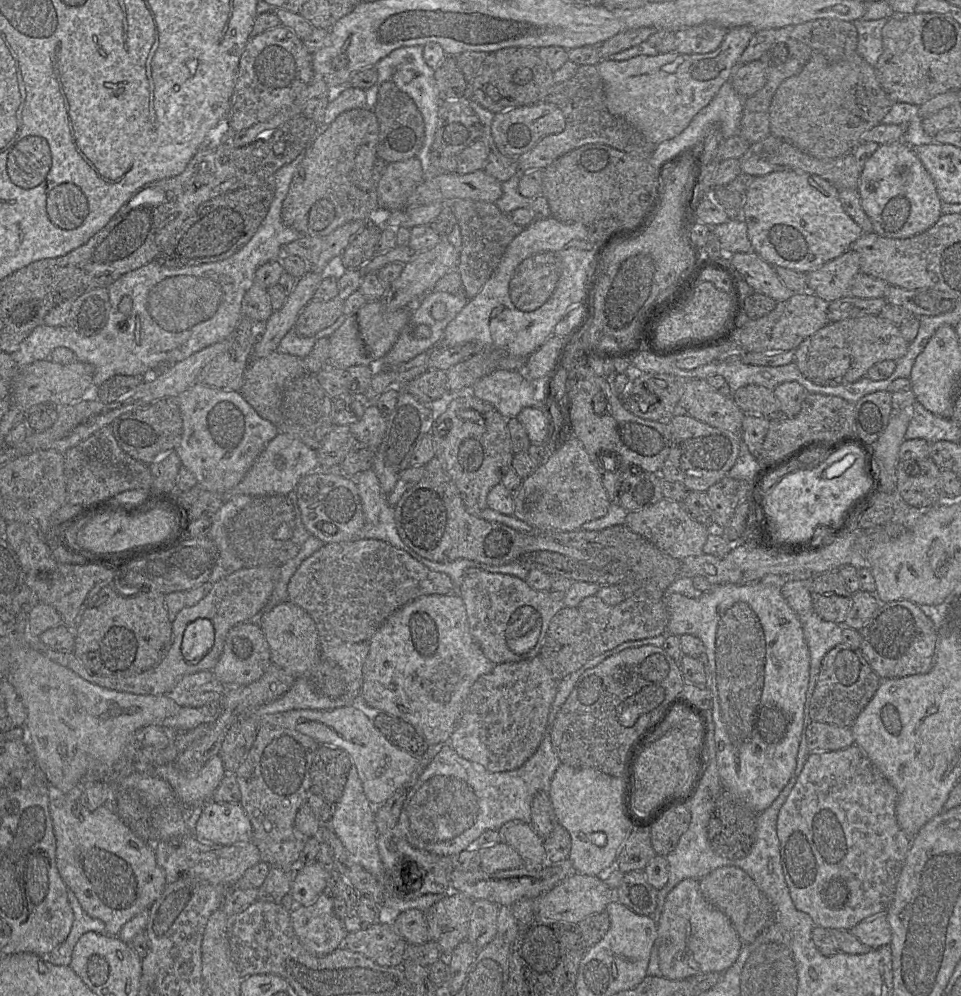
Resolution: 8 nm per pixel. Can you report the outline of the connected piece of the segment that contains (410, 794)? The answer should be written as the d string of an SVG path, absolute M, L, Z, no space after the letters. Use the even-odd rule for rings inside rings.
M666 635L622 643L612 650L591 657L581 668L560 680L549 709L542 741L533 755L517 769L504 772L487 771L482 765L459 756L449 744L443 744L407 791L396 824L399 834L417 849L455 858L463 850L472 847L473 842L487 830L498 831L506 822L512 820L530 824L534 796L539 792L549 792L553 775L561 764L552 746L550 734L554 719L578 678L587 669L627 648L644 645L662 647Z

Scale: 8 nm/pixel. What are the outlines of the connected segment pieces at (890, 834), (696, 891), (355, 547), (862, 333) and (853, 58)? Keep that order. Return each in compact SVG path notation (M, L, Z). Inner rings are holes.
M854 744L841 750L809 753L794 787L779 811L777 836L783 874L792 901L798 910L807 913L812 918L814 927L821 926L826 929L850 930L865 919L886 913L893 899L897 881L912 841L912 838L907 836L898 824L896 803L897 791L894 786L878 771L863 750L857 745Z
M691 878L679 882L667 895L657 932L660 970L662 976L673 980L709 972L723 973L737 960L743 945L729 918L703 897L699 880Z
M376 539L324 545L300 564L289 580L287 592L288 601L305 610L315 622L321 652L322 647L369 642L393 613L422 596L455 593L446 574L431 571L405 551Z
M865 315L828 323L799 344L795 349L794 362L810 381L819 385L840 385L864 377L878 362L900 359L908 346L898 325L879 315Z
M853 52L852 54L838 62L828 61L826 57L821 53L813 53L808 62L806 63L805 67L799 74L787 78L777 88L769 108L770 132L771 134L793 144L801 151L813 157L819 159L837 158L846 154L852 154L855 148L860 144L861 135L864 132L881 124L883 118L889 112L892 104L893 103L889 100L876 78L874 67L867 63L856 52Z

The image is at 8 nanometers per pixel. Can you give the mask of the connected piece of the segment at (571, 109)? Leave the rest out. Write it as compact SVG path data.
M580 65L572 78L555 84L545 100L555 104L563 112L565 129L561 133L545 136L532 149L520 155L517 158L520 173L545 169L557 158L586 144L608 145L643 159L649 159L656 148L657 144L649 142L624 119L608 111L604 84L597 65Z

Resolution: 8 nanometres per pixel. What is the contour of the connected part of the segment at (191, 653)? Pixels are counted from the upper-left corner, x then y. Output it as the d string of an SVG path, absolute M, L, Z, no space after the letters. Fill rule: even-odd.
M205 618L190 623L184 631L181 652L184 659L198 663L212 649L215 640L213 623Z

